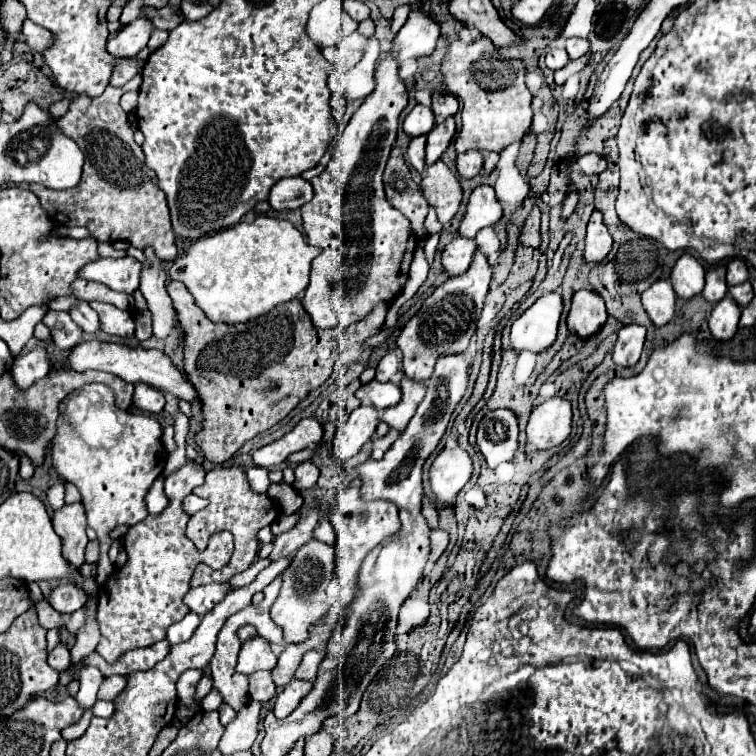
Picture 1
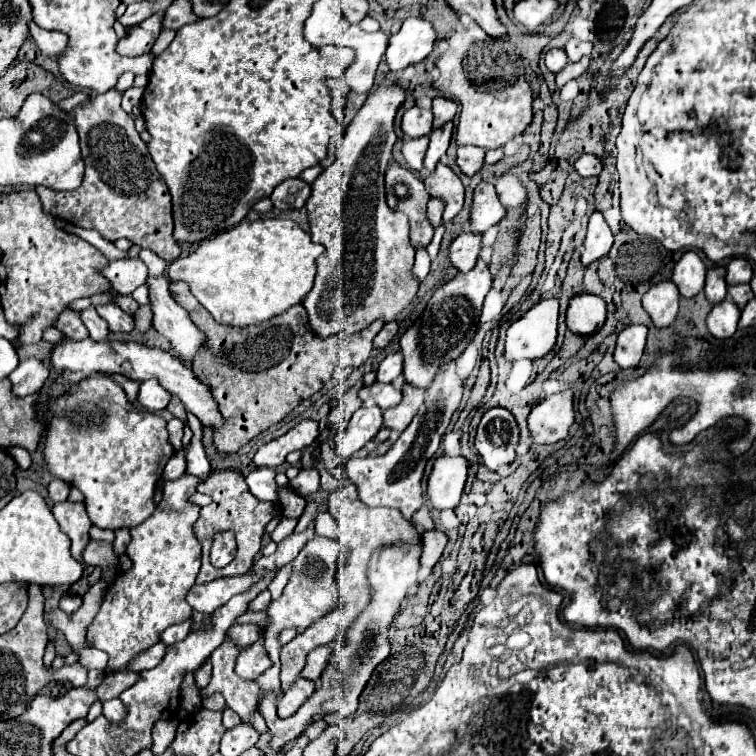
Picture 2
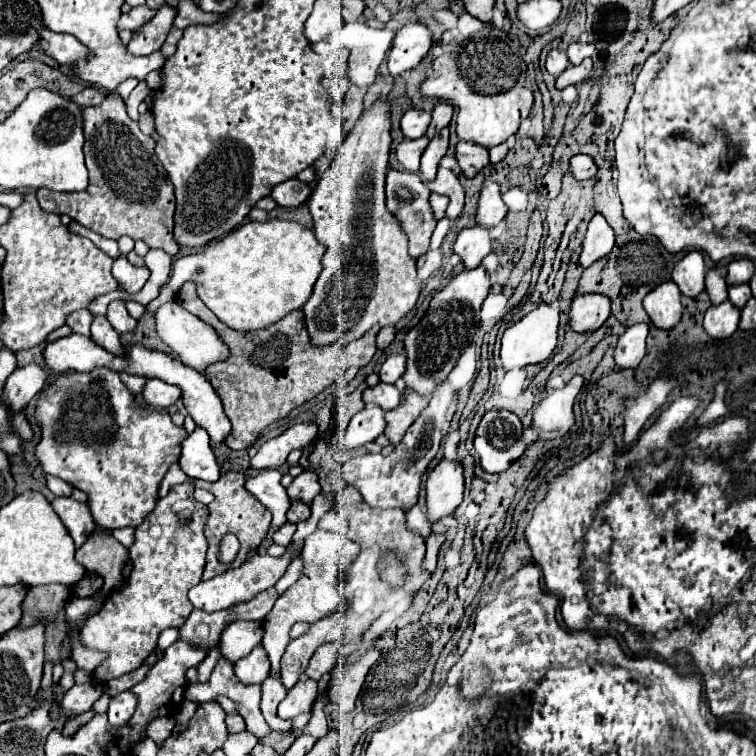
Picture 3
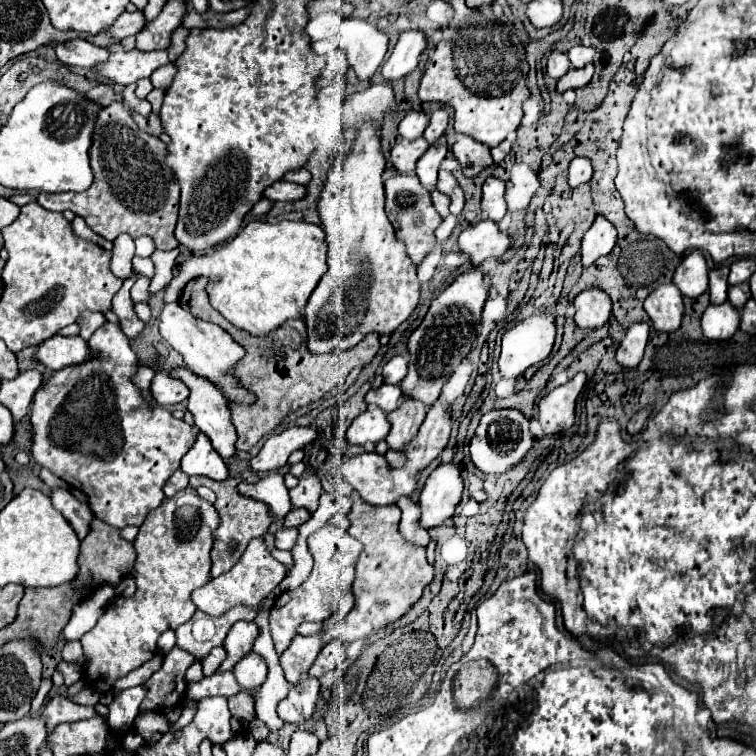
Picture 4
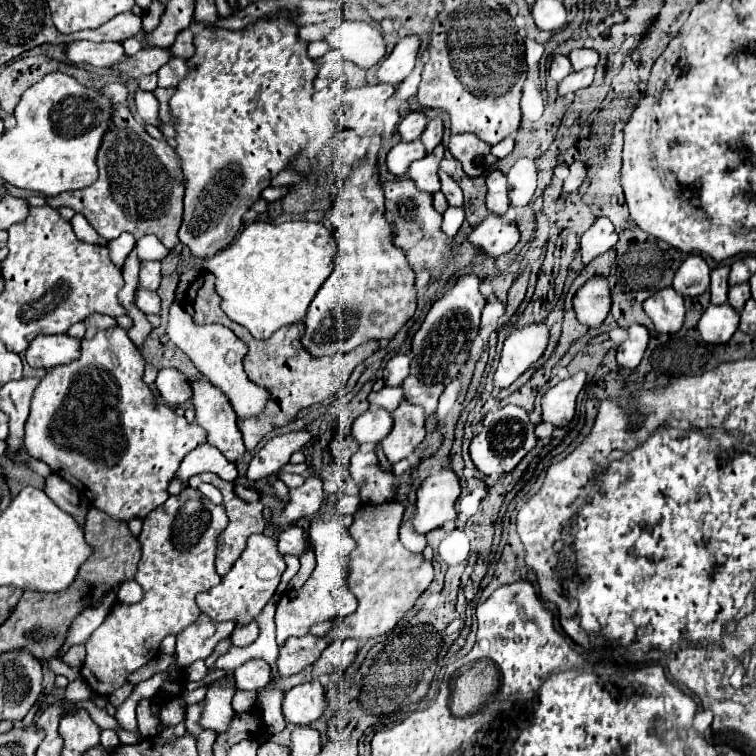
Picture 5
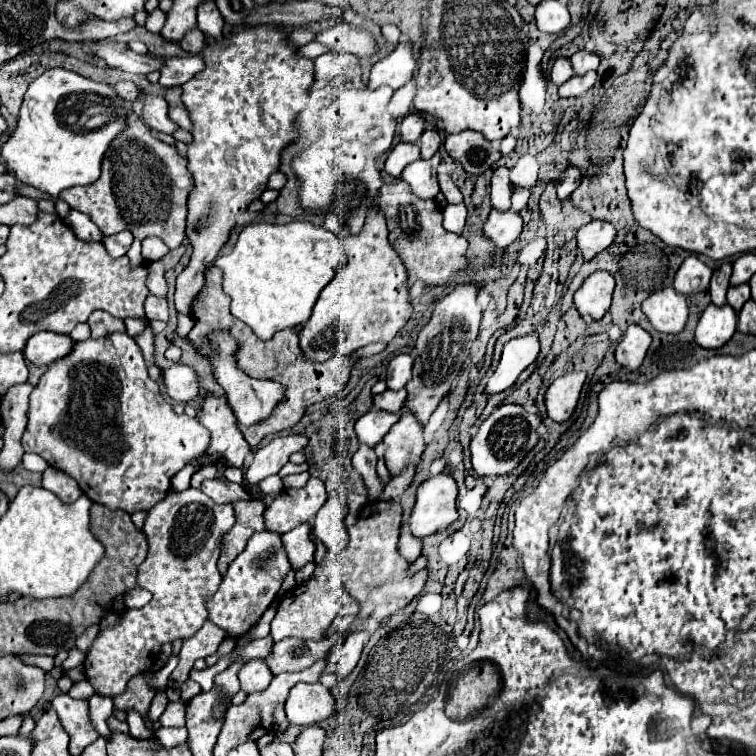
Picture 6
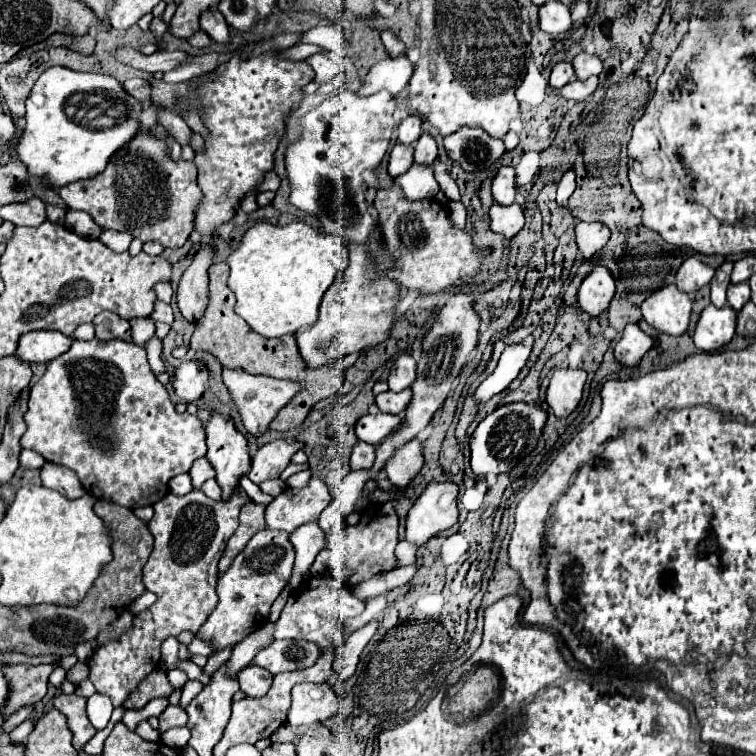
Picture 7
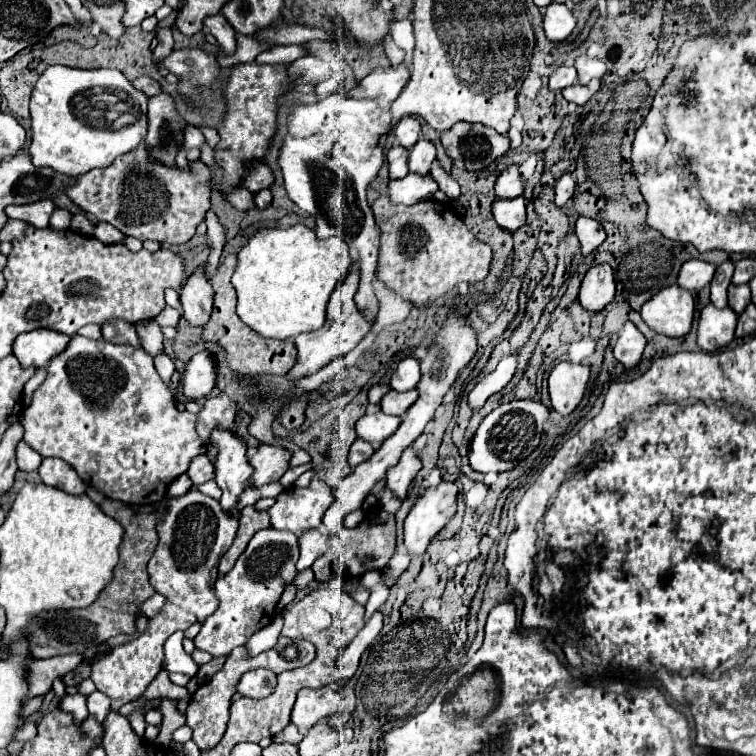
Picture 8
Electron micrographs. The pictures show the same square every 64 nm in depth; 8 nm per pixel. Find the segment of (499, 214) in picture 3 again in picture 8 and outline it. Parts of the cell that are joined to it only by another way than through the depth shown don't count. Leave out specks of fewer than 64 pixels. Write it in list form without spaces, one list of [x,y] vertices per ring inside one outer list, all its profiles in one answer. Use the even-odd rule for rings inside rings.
[[[512,164],[508,166],[496,180],[496,196],[498,198],[516,198],[518,194],[524,192],[524,180],[522,180],[522,174],[518,170],[518,164]]]

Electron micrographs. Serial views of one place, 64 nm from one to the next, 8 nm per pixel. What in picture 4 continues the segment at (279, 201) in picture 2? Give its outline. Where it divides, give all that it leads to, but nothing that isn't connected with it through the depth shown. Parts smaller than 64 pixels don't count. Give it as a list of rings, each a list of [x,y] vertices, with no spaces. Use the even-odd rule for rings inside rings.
[[[276,182],[270,188],[266,188],[264,196],[268,200],[282,200],[282,202],[292,202],[292,200],[300,200],[300,196],[304,196],[304,186],[300,184],[290,184],[290,182]]]

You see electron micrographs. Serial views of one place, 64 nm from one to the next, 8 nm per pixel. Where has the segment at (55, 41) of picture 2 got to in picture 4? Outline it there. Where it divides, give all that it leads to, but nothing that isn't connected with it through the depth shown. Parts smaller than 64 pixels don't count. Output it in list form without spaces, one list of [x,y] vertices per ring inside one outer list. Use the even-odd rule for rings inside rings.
[[[70,40],[70,42],[62,42],[56,44],[56,56],[60,62],[68,64],[68,66],[86,66],[86,68],[94,68],[94,64],[102,64],[110,58],[110,50],[96,46],[88,40]]]

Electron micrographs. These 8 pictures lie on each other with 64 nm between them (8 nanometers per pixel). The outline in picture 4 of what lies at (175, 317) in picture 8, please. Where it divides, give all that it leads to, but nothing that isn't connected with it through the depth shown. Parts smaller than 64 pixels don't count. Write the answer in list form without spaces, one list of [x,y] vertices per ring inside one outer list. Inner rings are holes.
[[[138,274],[138,280],[136,280],[136,284],[132,286],[132,290],[130,290],[132,300],[134,300],[134,302],[142,302],[142,304],[150,304],[152,294],[150,294],[148,286],[150,286],[148,278],[144,278],[144,276],[140,276],[140,274]]]

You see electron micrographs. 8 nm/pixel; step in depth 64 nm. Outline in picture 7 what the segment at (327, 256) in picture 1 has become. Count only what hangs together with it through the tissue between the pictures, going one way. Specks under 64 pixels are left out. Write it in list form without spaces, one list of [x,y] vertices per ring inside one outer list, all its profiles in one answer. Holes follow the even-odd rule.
[[[372,240],[370,244],[370,254],[374,254],[372,258],[372,266],[368,264],[368,252],[364,246],[358,246],[358,244],[350,244],[348,250],[350,250],[350,264],[348,268],[336,278],[336,282],[332,284],[332,288],[324,294],[322,298],[322,306],[320,306],[320,318],[318,322],[308,328],[308,330],[300,330],[296,334],[296,342],[298,342],[298,348],[300,348],[300,354],[306,356],[306,366],[308,368],[320,368],[336,358],[342,358],[346,354],[352,354],[352,352],[358,352],[370,344],[378,344],[382,342],[386,336],[388,336],[388,330],[392,326],[392,320],[394,320],[394,304],[392,304],[392,298],[400,292],[398,284],[394,280],[390,280],[386,276],[388,268],[390,268],[390,260],[386,258],[386,252],[382,252],[382,242],[380,240]]]

